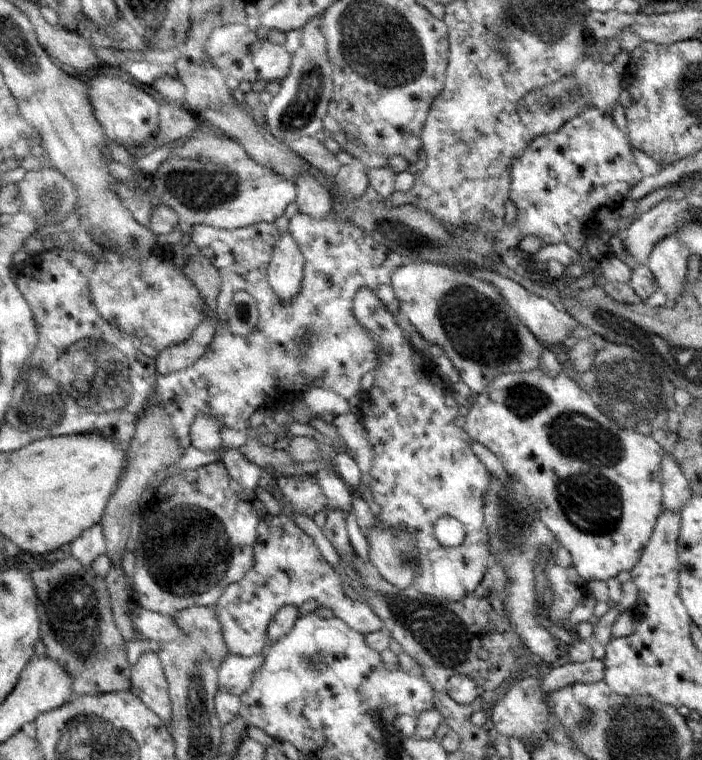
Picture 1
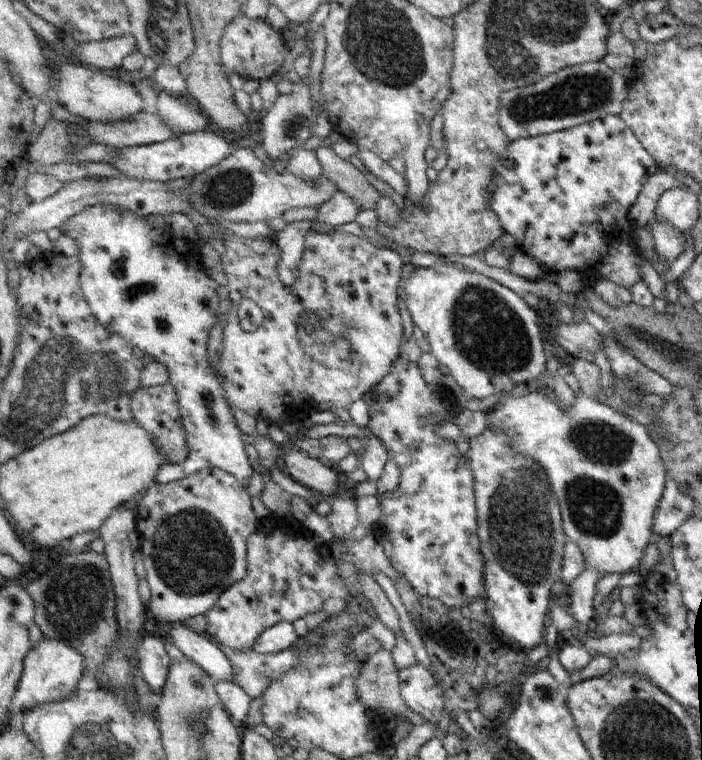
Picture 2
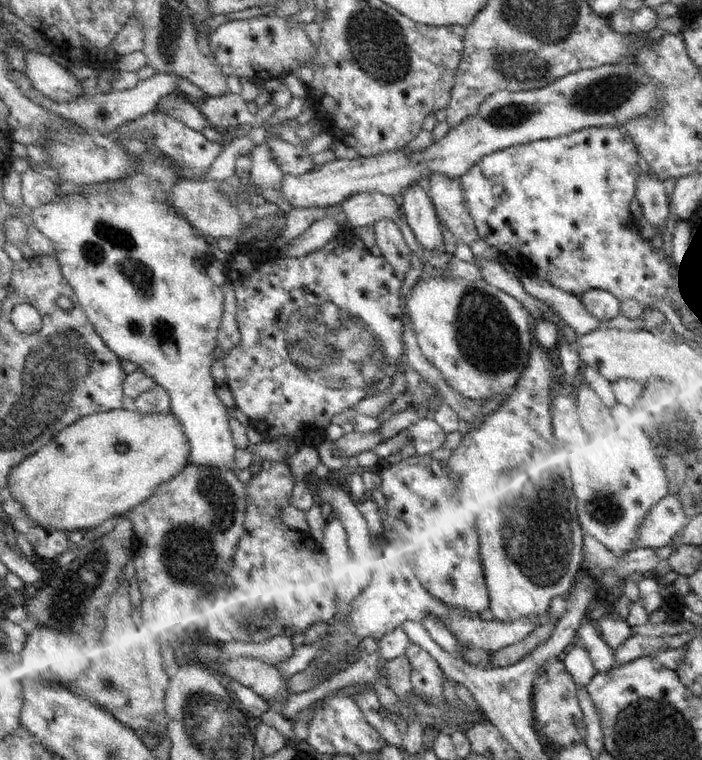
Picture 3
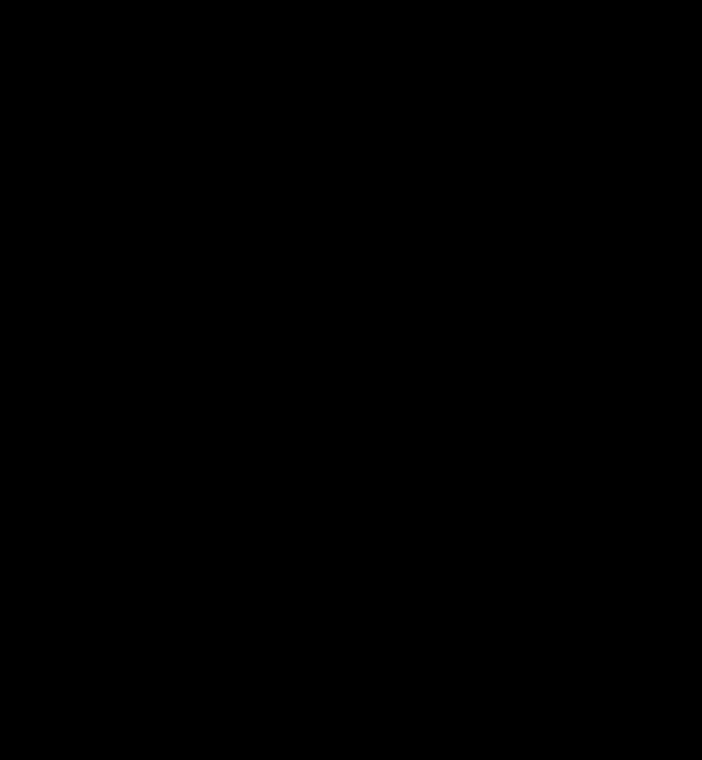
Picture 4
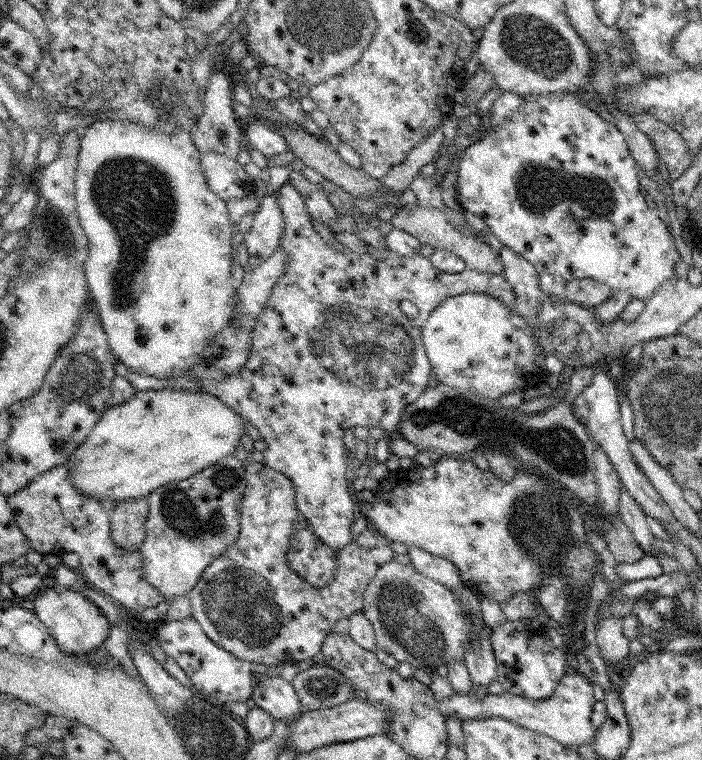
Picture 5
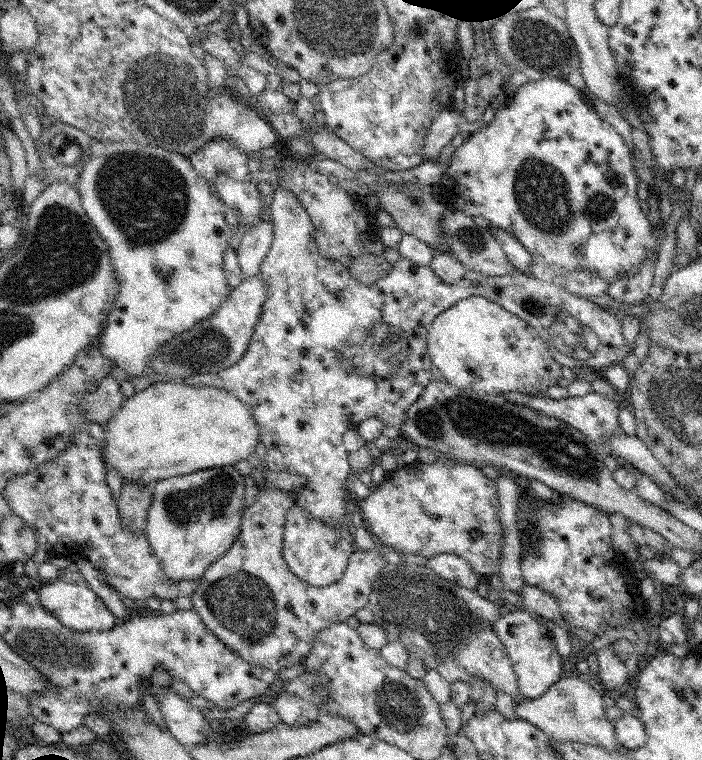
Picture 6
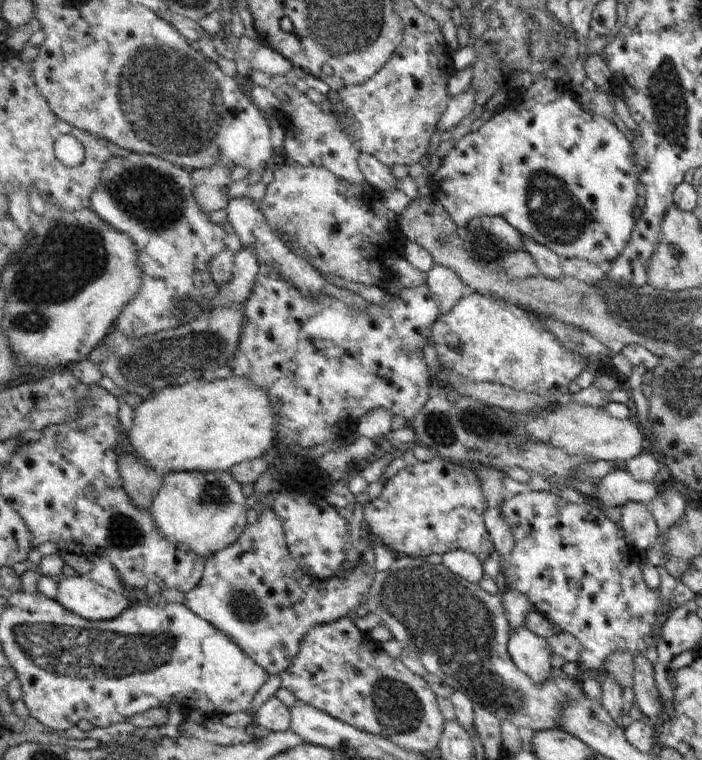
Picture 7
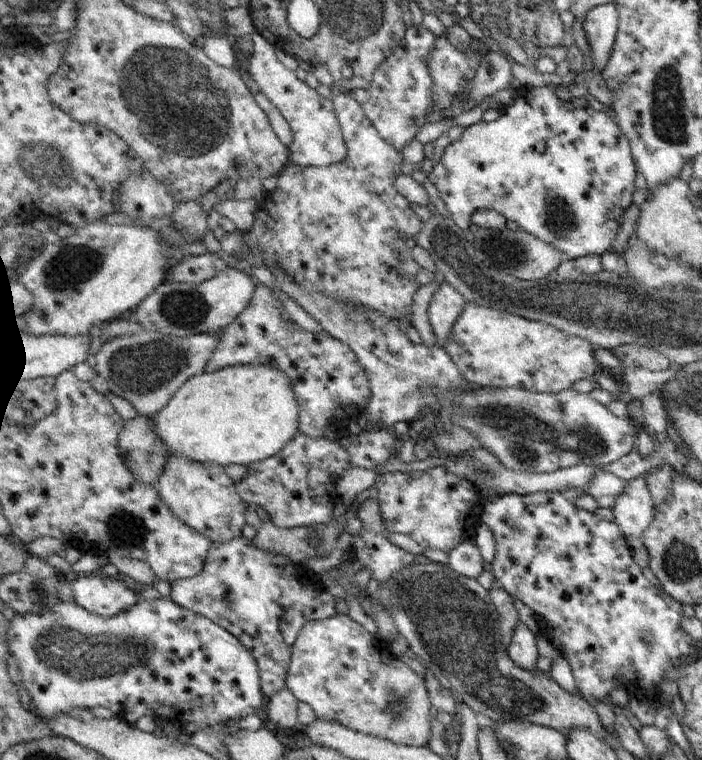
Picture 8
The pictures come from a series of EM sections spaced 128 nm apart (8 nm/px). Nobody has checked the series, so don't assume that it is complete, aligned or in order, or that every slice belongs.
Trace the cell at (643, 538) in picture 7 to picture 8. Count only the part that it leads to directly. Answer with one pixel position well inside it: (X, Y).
(633, 512)

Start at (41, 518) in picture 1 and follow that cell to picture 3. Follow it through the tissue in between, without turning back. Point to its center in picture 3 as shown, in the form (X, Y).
(104, 466)

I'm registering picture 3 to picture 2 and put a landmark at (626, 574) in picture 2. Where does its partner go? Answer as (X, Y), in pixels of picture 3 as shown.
(633, 571)

